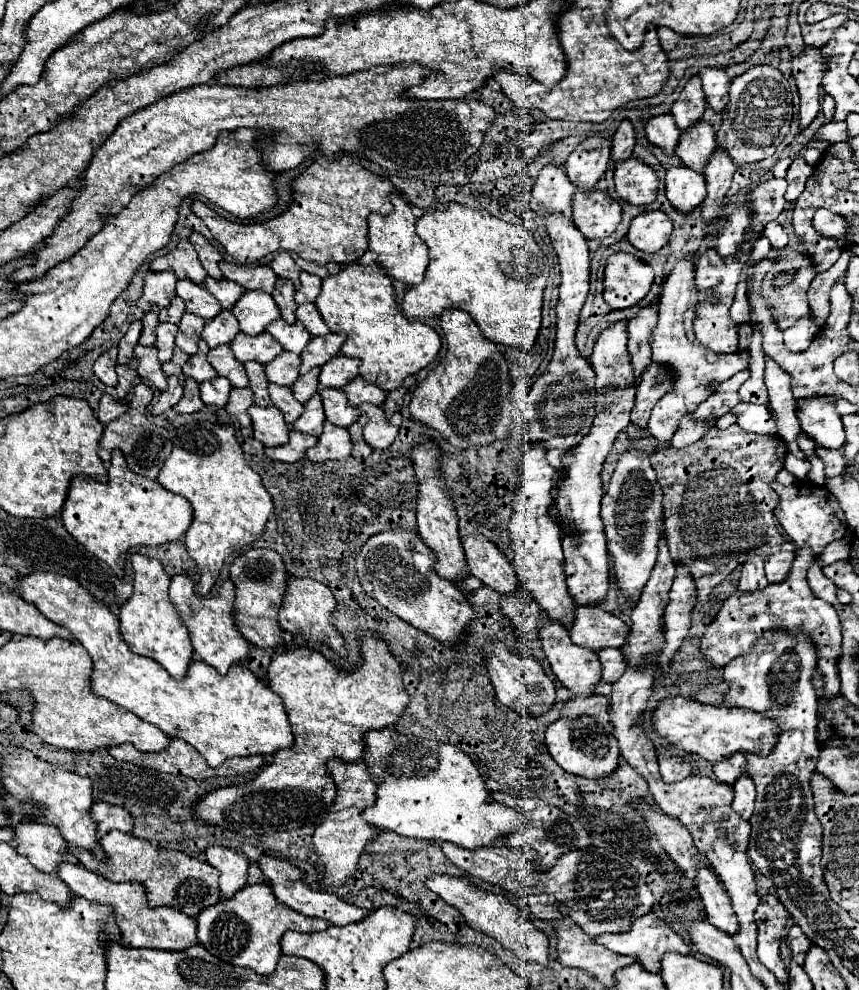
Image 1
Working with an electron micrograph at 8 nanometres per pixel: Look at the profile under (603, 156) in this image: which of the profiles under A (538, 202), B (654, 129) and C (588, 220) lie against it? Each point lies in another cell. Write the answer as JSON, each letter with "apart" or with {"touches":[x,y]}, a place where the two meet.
{"A":{"touches":[568,179]},"B":"apart","C":{"touches":[584,191]}}

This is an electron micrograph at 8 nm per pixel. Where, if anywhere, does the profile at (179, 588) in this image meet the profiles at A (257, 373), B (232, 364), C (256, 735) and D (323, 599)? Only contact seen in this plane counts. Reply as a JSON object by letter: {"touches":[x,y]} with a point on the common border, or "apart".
{"A":"apart","B":"apart","C":{"touches":[215,668]},"D":"apart"}

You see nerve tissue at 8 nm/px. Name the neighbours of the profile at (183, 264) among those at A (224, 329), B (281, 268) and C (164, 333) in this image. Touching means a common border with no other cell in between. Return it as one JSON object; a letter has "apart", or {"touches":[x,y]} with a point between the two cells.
{"A":"apart","B":"apart","C":"apart"}

